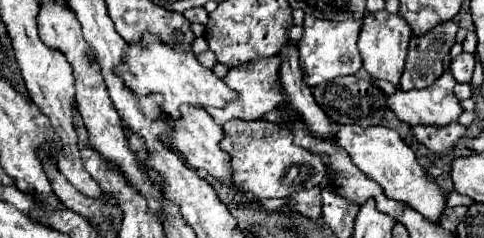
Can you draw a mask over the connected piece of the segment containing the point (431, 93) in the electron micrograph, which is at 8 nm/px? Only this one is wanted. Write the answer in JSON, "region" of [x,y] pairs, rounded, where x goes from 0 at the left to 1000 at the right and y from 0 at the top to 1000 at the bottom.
{"region":[[[924,286],[899,353],[870,370],[870,378],[820,378],[804,403],[804,454],[820,479],[824,504],[862,529],[924,529],[948,504],[957,479],[952,429],[936,395],[940,328]]]}

